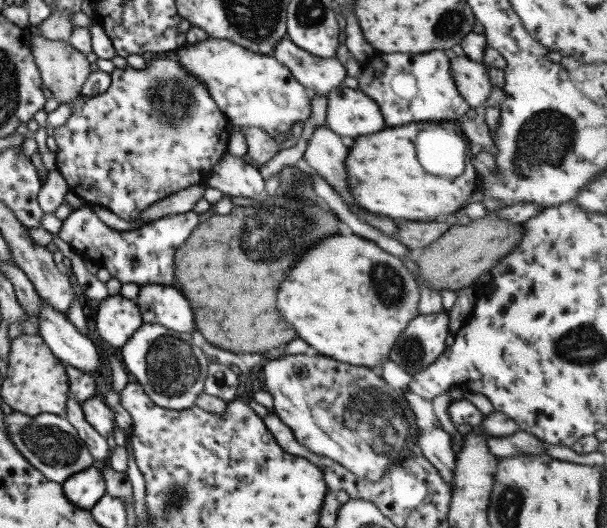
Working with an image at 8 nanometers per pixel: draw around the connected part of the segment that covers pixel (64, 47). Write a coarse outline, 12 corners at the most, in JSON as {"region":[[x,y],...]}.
{"region":[[32,35],[43,87],[59,103],[74,100],[90,72],[69,42]]}

